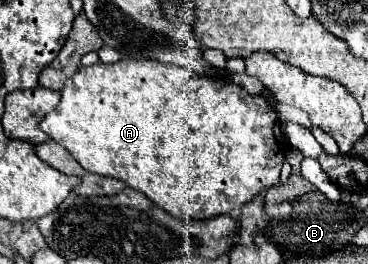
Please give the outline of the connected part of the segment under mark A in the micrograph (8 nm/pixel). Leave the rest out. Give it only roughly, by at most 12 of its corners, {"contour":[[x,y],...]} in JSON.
{"contour":[[152,60],[78,70],[40,128],[182,218],[278,184],[276,110]]}

